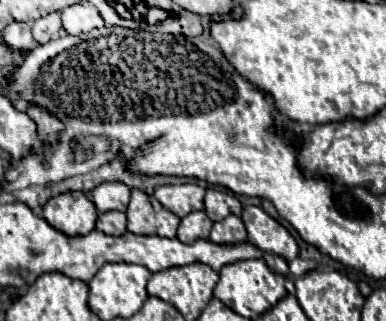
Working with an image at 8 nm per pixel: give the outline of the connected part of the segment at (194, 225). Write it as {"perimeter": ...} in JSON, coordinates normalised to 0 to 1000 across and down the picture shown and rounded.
{"perimeter":[[[495,660],[479,679],[469,679],[459,741],[479,760],[500,760],[505,748],[536,748],[547,723],[547,685],[531,660]]]}

